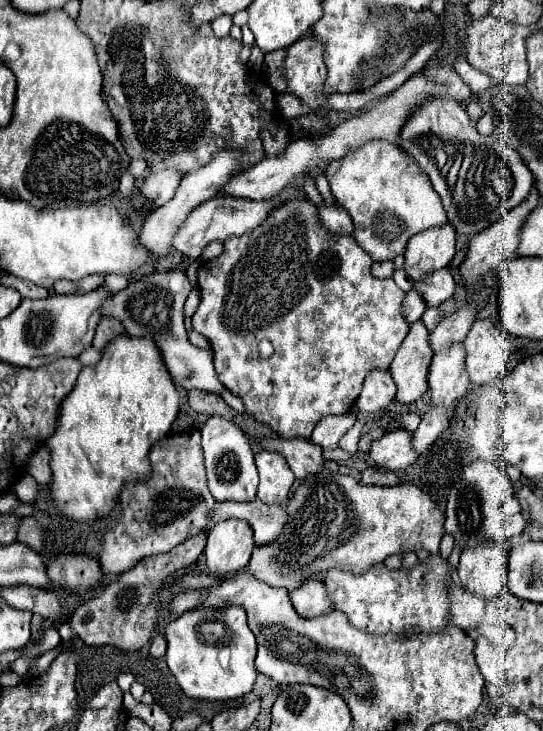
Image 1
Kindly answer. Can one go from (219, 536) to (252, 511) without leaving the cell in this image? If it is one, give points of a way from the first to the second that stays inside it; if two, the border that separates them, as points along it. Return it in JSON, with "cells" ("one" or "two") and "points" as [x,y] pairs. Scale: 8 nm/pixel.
{"cells":"two","points":[[207,533],[223,520],[238,518],[249,523],[254,532],[256,545]]}

